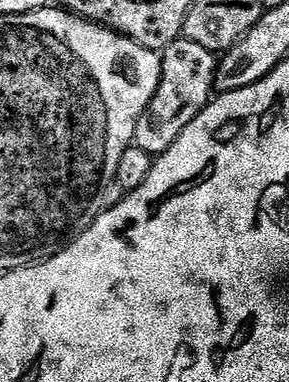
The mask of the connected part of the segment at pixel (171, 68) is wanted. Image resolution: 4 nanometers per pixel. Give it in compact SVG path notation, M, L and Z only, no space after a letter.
M183 36L173 41L168 48L161 50L160 56L162 58L160 87L148 103L144 115L140 115L134 132L134 144L152 155L164 155L169 149L173 149L176 139L180 139L180 131L184 131L184 127L188 127L188 123L192 123L192 119L196 119L196 115L200 115L200 111L204 111L204 107L210 104L216 93L214 76L219 62L219 58L212 51L208 51L208 47L200 47L200 43L192 43Z

